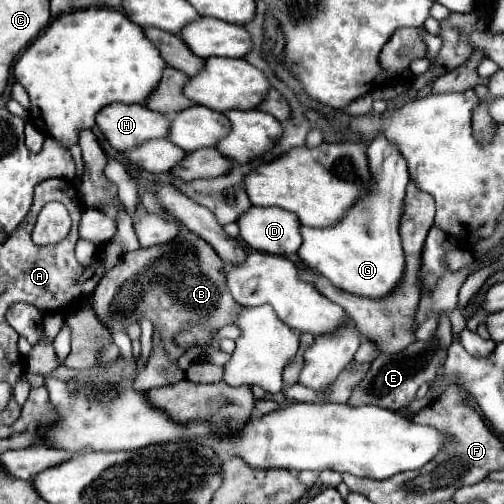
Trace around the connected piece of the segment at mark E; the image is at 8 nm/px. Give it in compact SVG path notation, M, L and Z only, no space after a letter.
M446 314L440 316L436 338L432 340L418 340L410 344L406 350L400 354L380 354L372 364L370 370L366 372L364 380L354 388L348 404L376 404L380 408L400 412L408 406L408 402L416 396L416 390L420 388L422 382L432 382L438 374L438 368L442 360L446 358L446 348L452 344L452 334L450 334L450 320Z

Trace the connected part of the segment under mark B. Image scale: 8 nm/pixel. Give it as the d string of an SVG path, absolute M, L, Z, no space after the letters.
M182 228L178 240L158 248L140 248L128 252L110 272L104 274L94 290L98 318L104 326L124 330L130 320L138 320L138 314L148 316L156 326L162 328L162 342L170 358L178 360L182 350L172 338L188 322L200 322L212 330L232 324L230 312L238 308L238 304L224 286L220 270L222 260L210 248L210 244Z

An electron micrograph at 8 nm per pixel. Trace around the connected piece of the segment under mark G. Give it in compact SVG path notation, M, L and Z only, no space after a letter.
M384 136L372 140L372 144L368 146L368 168L372 176L370 188L354 202L354 206L344 214L342 220L338 220L332 228L300 228L302 246L298 250L298 258L306 268L314 270L320 276L326 276L340 290L366 298L382 298L400 282L404 272L404 252L400 244L398 224L404 206L404 190L410 178L406 172L406 160L402 160L400 152L394 148L394 144L384 140Z

